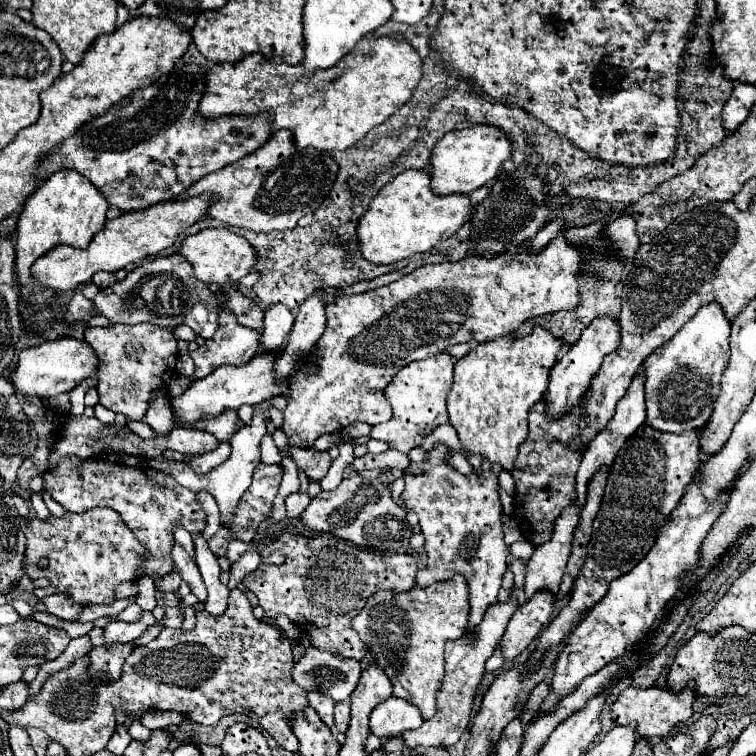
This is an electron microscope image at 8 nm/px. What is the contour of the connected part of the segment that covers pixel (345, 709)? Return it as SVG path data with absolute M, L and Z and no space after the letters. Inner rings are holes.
M350 699L336 703L334 721L336 721L336 729L338 729L340 733L346 733L346 729L348 729L348 721L350 721Z

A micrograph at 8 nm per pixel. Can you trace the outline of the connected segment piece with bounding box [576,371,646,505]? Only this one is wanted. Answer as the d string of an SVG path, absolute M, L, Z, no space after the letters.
M640 371L634 379L632 379L632 385L628 387L626 395L618 401L616 405L616 413L614 417L608 421L608 425L590 441L590 445L586 447L584 451L584 459L580 463L580 469L576 473L576 493L578 493L578 505L584 503L584 495L586 495L586 485L590 481L590 477L594 475L594 471L600 467L600 465L612 465L616 453L620 451L620 447L624 445L626 437L630 437L642 423L646 421L646 403L644 403L644 373Z

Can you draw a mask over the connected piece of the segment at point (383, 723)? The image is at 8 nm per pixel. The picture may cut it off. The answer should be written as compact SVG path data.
M394 695L378 705L370 715L370 731L382 739L398 737L406 729L418 729L422 723L424 719L420 709L410 701Z

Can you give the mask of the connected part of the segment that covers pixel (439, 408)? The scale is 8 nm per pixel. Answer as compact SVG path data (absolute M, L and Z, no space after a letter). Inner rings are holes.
M438 353L434 357L414 361L406 365L384 389L388 403L392 405L392 419L388 423L380 423L372 427L370 437L378 441L386 441L390 447L398 451L410 451L420 445L420 441L430 435L438 425L448 423L446 399L454 381L454 357L450 353Z

